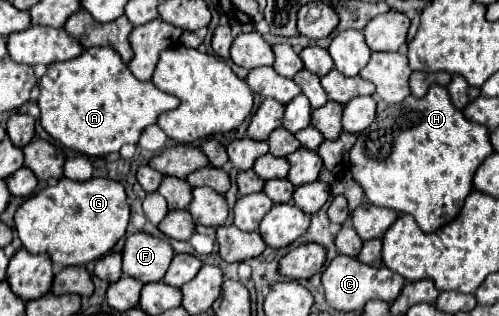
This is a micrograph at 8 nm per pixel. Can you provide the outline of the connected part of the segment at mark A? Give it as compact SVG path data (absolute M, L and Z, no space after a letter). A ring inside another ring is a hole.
M89 48L69 62L49 64L39 88L41 96L37 102L41 108L43 128L65 148L77 150L85 156L107 156L111 152L119 152L123 144L137 144L141 132L155 124L159 114L179 106L177 96L165 94L153 82L139 82L113 48Z

